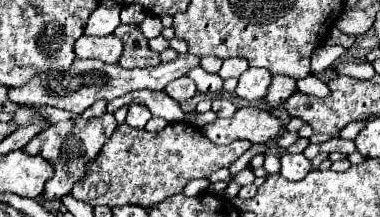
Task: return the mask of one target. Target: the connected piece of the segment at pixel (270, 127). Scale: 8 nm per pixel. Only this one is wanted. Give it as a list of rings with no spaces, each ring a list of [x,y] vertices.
[[[239,108],[231,118],[217,118],[215,122],[205,124],[201,130],[217,146],[231,144],[235,140],[249,140],[251,144],[257,144],[277,138],[283,124],[265,110]]]

